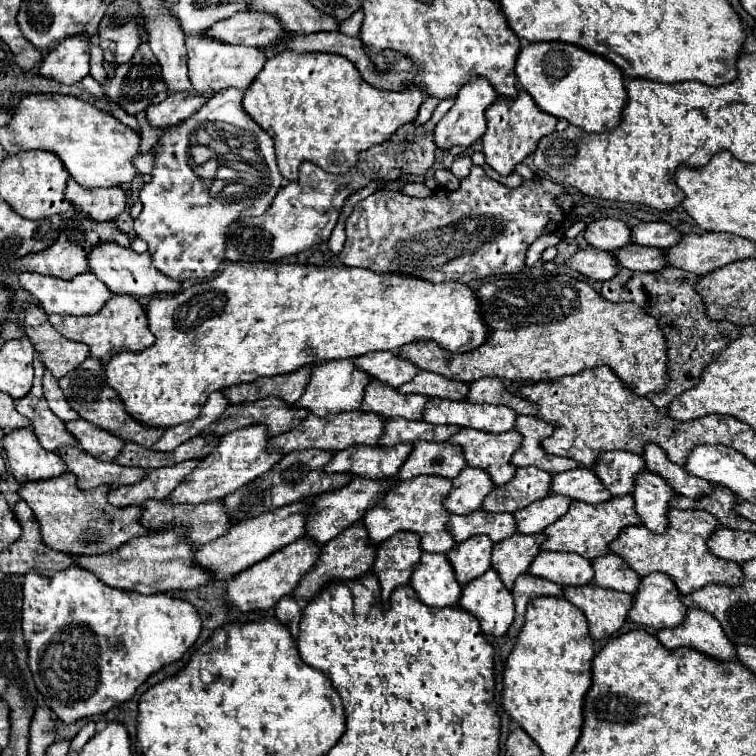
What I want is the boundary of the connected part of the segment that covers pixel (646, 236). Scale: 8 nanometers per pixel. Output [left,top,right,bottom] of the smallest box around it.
[631,223,681,249]

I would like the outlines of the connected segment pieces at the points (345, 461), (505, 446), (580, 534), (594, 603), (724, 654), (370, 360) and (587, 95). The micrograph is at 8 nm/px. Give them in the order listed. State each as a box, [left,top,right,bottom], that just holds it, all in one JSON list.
[[325,443,411,479],[447,429,521,485],[541,495,641,561],[563,583,633,639],[657,609,737,661],[355,353,419,387],[515,43,627,133]]

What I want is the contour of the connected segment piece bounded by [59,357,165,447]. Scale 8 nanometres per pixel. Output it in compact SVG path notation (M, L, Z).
M93 357L85 359L77 369L73 369L71 373L67 373L65 377L59 379L59 387L63 389L63 393L65 393L65 397L67 397L69 405L71 405L71 409L77 411L81 419L89 421L91 425L95 425L95 427L99 427L99 429L105 429L105 431L113 433L115 437L119 437L119 439L123 439L123 441L127 441L127 443L137 443L137 445L143 445L143 447L151 447L153 443L157 443L157 439L159 439L159 437L163 435L163 431L165 431L165 429L151 429L151 427L145 427L145 425L133 421L133 419L127 415L127 411L125 411L121 399L119 399L117 393L107 385L107 381L105 381L105 371L103 371L103 365L101 365L99 359L93 359Z

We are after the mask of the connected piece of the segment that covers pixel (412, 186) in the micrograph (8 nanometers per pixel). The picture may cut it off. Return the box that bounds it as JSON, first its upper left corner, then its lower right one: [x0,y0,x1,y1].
[403,183,433,197]

